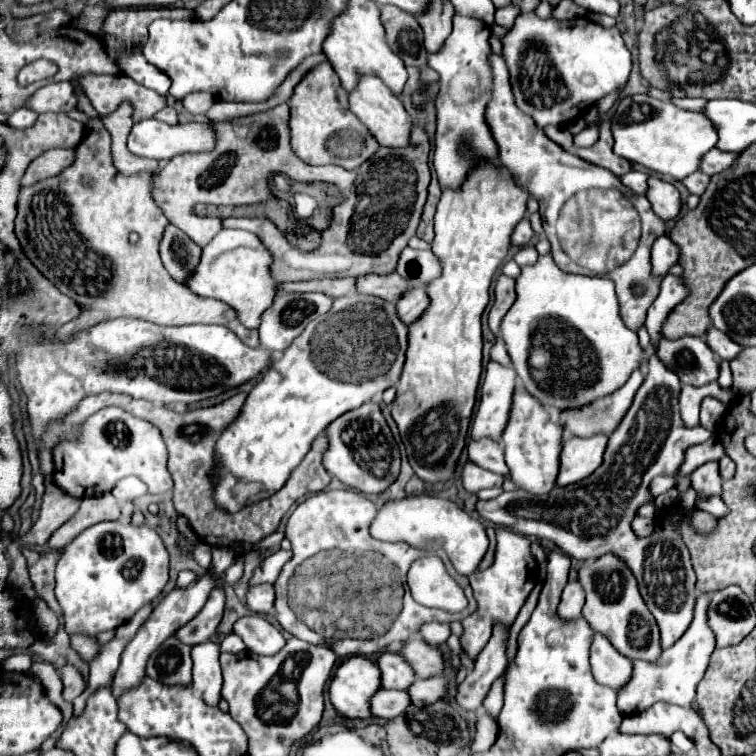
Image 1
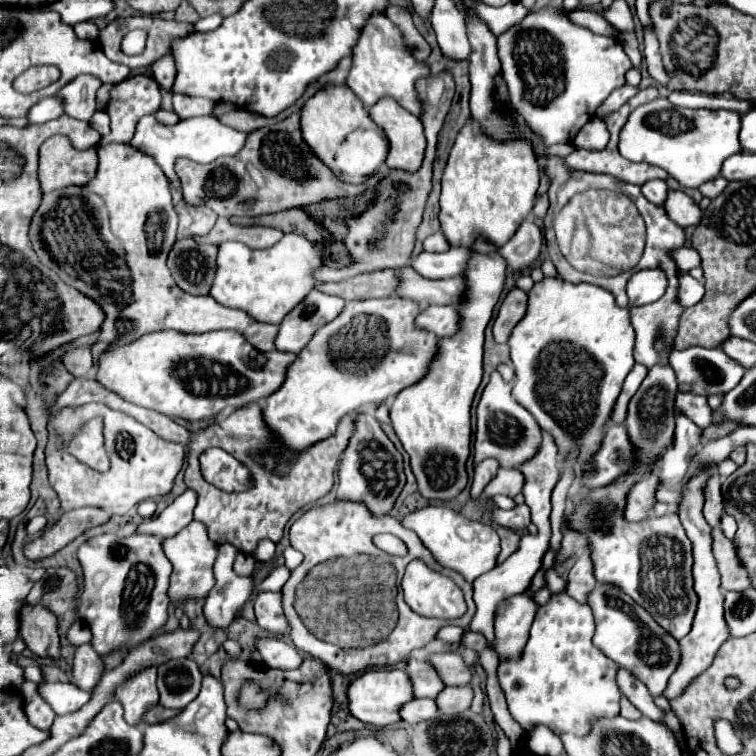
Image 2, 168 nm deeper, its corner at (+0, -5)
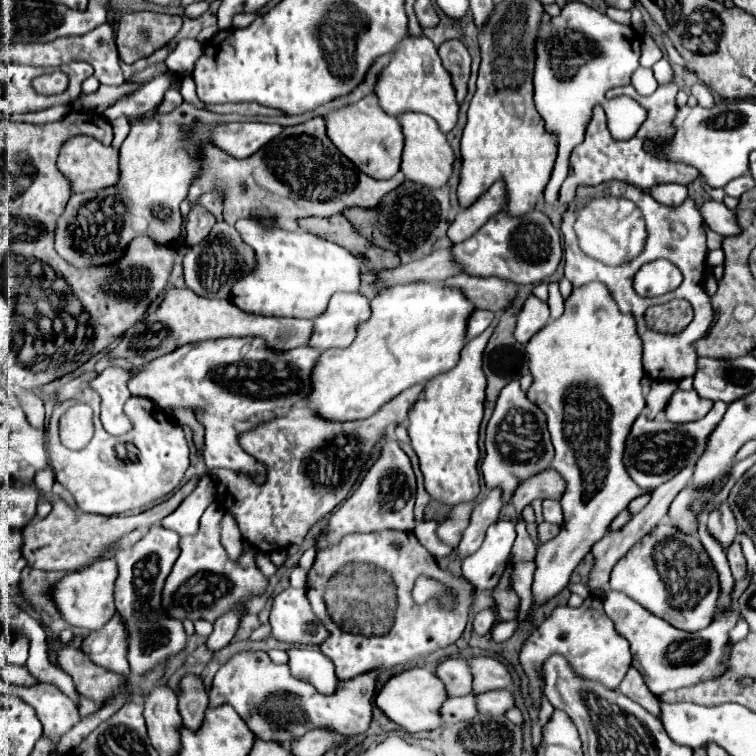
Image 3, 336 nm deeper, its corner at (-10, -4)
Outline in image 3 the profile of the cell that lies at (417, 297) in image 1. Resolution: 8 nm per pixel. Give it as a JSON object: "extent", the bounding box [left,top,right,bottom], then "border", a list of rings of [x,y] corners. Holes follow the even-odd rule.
{"extent":[466,310,494,340],"border":[[[474,310],[466,324],[466,340],[472,340],[478,334],[482,334],[488,328],[488,324],[492,322],[492,318],[494,314],[490,310]]]}

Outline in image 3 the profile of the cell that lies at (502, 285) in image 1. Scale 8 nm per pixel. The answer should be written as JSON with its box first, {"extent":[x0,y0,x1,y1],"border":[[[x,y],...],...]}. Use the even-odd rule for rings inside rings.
{"extent":[514,294,550,344],"border":[[[530,294],[516,318],[516,328],[514,328],[516,340],[520,340],[520,344],[526,344],[548,320],[550,320],[548,304]]]}

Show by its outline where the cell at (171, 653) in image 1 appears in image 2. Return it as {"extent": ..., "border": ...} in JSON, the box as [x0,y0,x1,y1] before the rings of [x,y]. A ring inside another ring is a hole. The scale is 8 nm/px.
{"extent":[158,657,202,709],"border":[[[184,657],[158,667],[160,705],[166,709],[184,709],[198,697],[202,675],[198,665]]]}

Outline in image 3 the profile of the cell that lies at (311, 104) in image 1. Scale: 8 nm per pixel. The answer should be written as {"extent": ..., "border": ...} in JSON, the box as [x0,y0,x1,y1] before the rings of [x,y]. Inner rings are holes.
{"extent":[324,94,404,180],"border":[[[374,94],[364,96],[356,104],[342,106],[330,114],[324,116],[326,120],[326,132],[332,144],[350,160],[354,162],[360,172],[366,176],[372,176],[376,180],[392,178],[400,170],[400,154],[404,148],[404,136],[400,130],[400,124],[394,116],[388,116],[380,106]]]}

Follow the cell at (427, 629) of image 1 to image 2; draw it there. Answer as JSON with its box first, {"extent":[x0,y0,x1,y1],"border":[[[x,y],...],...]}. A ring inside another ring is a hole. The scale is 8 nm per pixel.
{"extent":[438,627,464,643],"border":[[[442,627],[438,631],[438,637],[446,643],[458,643],[462,639],[462,633],[464,633],[462,627]]]}

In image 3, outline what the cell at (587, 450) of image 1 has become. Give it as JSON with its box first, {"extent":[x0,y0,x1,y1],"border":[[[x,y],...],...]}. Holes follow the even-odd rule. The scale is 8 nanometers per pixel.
{"extent":[624,402,728,488],"border":[[[716,402],[702,420],[688,422],[688,424],[672,424],[664,418],[648,420],[644,414],[640,414],[628,434],[626,450],[624,450],[624,466],[628,468],[628,476],[632,476],[632,480],[640,488],[650,488],[650,486],[658,488],[660,484],[676,476],[676,472],[680,472],[682,468],[696,464],[698,456],[704,452],[708,434],[722,420],[726,408],[728,408],[726,404]]]}

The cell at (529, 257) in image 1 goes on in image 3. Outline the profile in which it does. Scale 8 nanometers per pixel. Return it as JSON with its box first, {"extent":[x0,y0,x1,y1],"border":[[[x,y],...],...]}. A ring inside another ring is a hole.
{"extent":[548,283,564,319],"border":[[[550,283],[548,285],[548,306],[550,309],[550,318],[557,319],[564,312],[564,299],[560,293],[558,283]]]}

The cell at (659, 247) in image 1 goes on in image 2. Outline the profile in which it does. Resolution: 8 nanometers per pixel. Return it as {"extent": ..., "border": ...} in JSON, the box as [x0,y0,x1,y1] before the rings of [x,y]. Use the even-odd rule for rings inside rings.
{"extent":[674,247,700,271],"border":[[[682,247],[682,249],[676,249],[674,251],[674,261],[678,261],[678,269],[680,271],[690,271],[694,267],[700,267],[700,255],[696,249],[688,249],[688,247]]]}

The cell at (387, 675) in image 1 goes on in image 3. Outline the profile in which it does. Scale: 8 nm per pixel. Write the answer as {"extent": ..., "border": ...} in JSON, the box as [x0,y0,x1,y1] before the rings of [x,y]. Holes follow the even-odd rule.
{"extent":[436,658,472,696],"border":[[[444,658],[436,664],[436,676],[444,682],[448,696],[466,696],[472,692],[470,666],[462,658]]]}

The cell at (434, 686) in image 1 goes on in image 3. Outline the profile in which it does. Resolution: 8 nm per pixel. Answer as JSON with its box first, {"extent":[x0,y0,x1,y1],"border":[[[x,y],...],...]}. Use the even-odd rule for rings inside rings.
{"extent":[474,690,514,714],"border":[[[496,690],[496,692],[484,692],[484,694],[474,694],[476,696],[476,710],[480,714],[504,714],[514,706],[512,694],[508,690]]]}

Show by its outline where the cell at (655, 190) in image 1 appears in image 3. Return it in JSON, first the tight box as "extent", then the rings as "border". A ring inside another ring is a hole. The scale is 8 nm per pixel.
{"extent":[700,200,740,236],"border":[[[706,200],[700,206],[700,214],[702,214],[706,226],[712,228],[714,232],[722,234],[722,236],[732,236],[732,234],[740,232],[738,224],[736,224],[736,218],[734,218],[734,212],[728,210],[722,202]]]}

